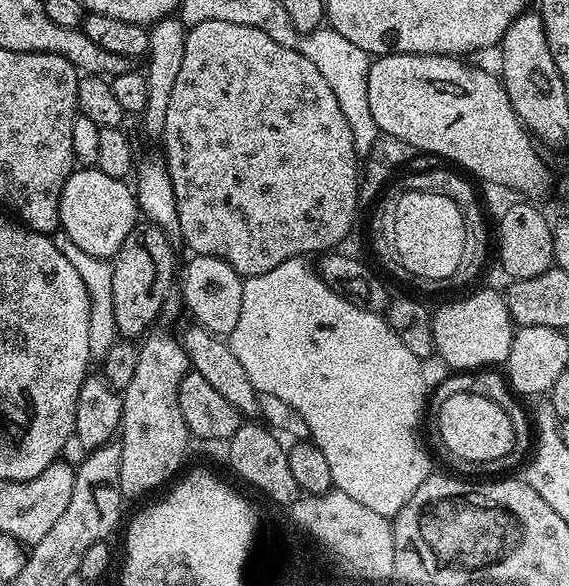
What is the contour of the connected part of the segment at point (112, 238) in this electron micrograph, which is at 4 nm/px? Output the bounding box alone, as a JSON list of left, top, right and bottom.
[59,167,139,259]

